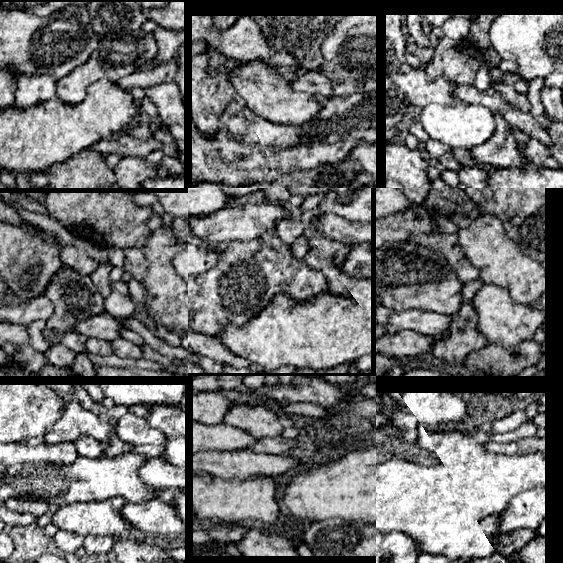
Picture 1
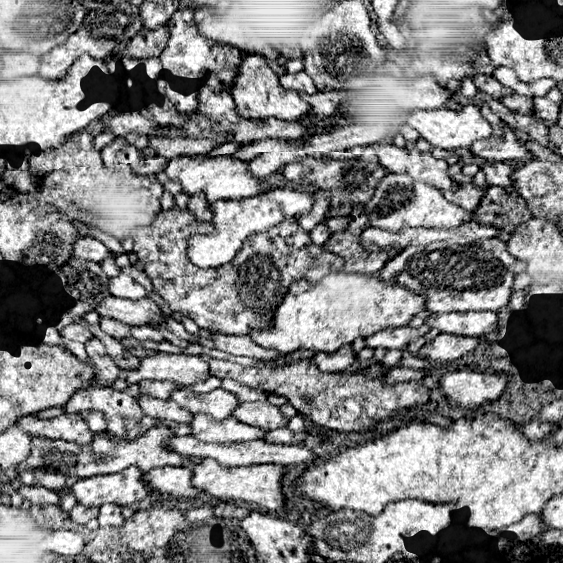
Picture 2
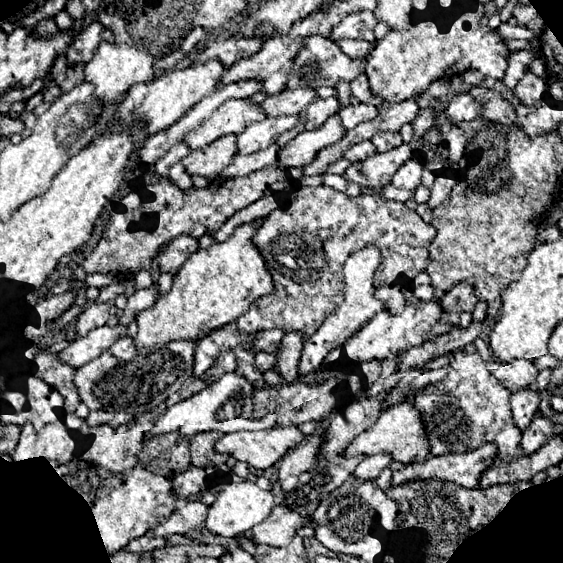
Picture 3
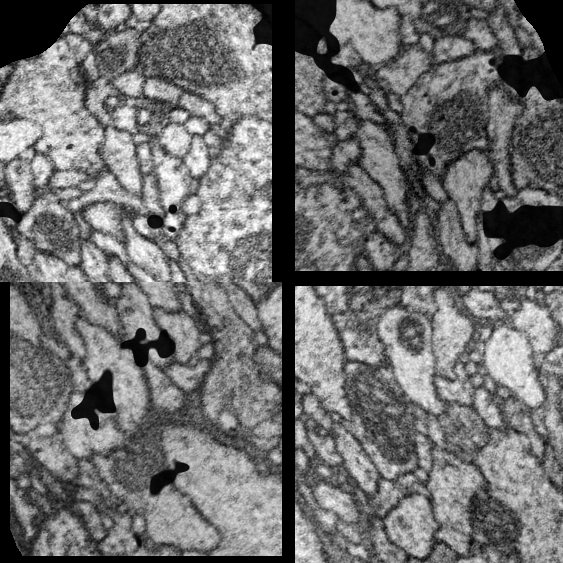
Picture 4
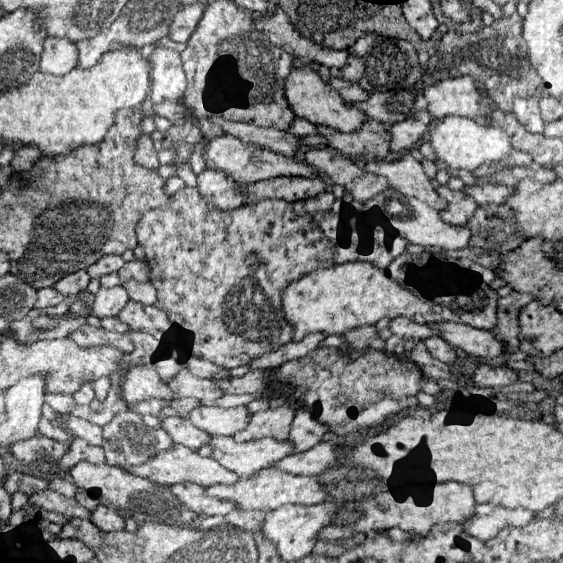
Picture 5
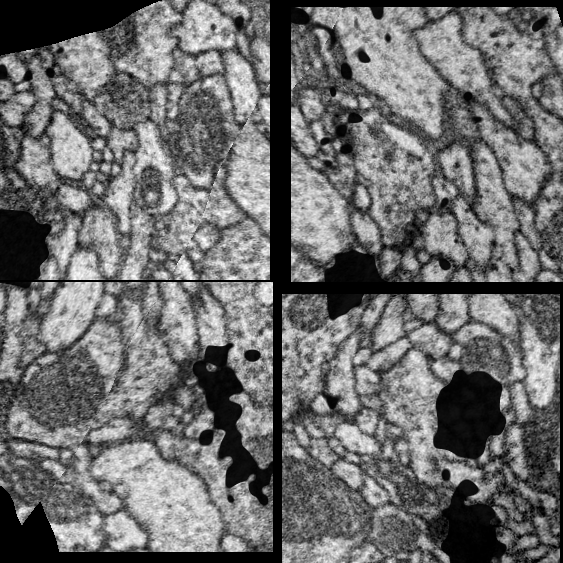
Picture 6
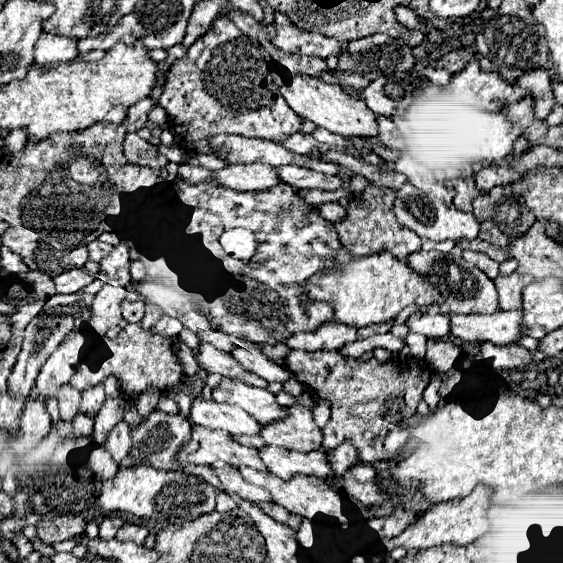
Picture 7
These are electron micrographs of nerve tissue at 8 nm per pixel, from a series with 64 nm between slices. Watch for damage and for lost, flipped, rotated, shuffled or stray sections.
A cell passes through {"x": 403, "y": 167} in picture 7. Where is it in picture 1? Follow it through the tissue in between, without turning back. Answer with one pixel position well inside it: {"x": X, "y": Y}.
{"x": 397, "y": 162}

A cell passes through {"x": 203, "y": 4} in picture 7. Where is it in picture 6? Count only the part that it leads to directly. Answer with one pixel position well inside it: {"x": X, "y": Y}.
{"x": 22, "y": 448}

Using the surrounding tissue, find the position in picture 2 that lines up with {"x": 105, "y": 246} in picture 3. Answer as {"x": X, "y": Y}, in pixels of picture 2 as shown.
{"x": 395, "y": 404}

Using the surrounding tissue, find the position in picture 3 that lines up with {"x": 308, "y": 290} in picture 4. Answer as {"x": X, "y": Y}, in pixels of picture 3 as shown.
{"x": 260, "y": 292}

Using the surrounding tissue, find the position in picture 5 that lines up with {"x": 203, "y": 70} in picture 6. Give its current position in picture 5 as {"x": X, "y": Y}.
{"x": 510, "y": 313}

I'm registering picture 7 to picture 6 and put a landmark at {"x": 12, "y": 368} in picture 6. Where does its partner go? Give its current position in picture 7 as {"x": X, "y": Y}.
{"x": 275, "y": 40}

